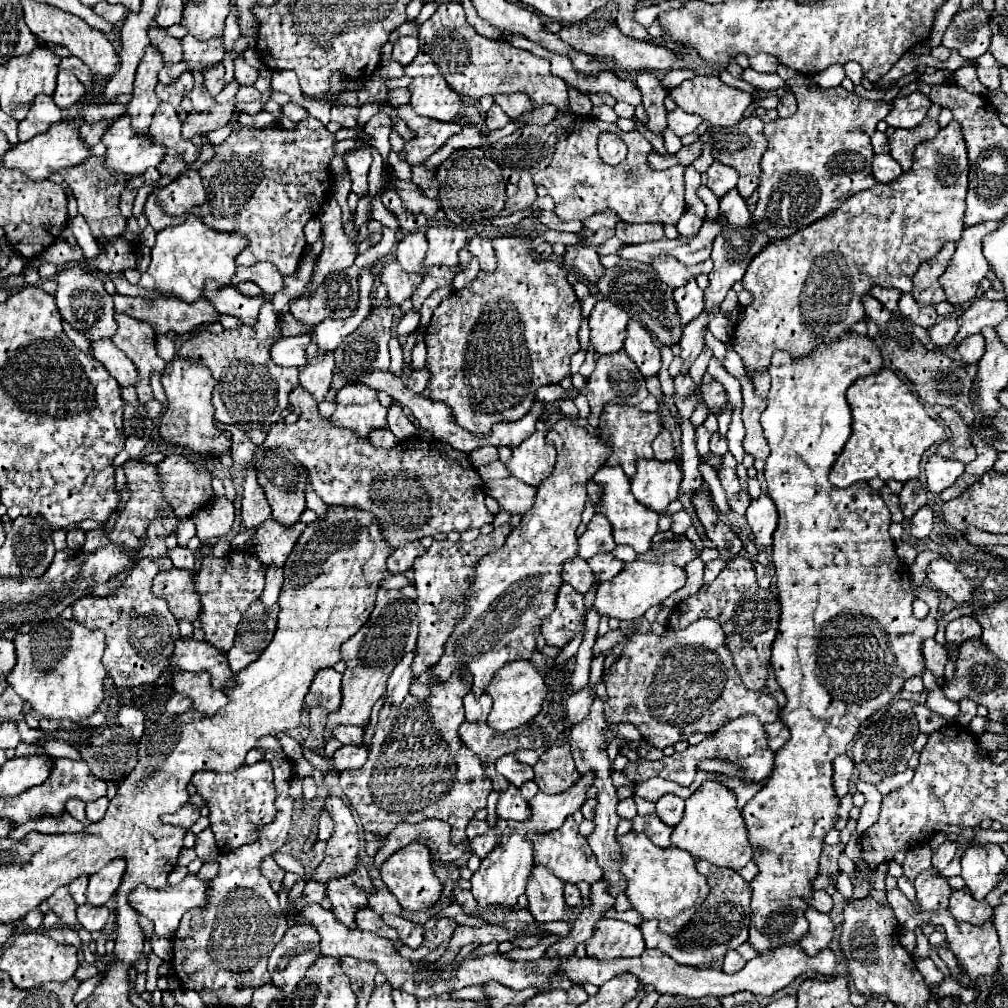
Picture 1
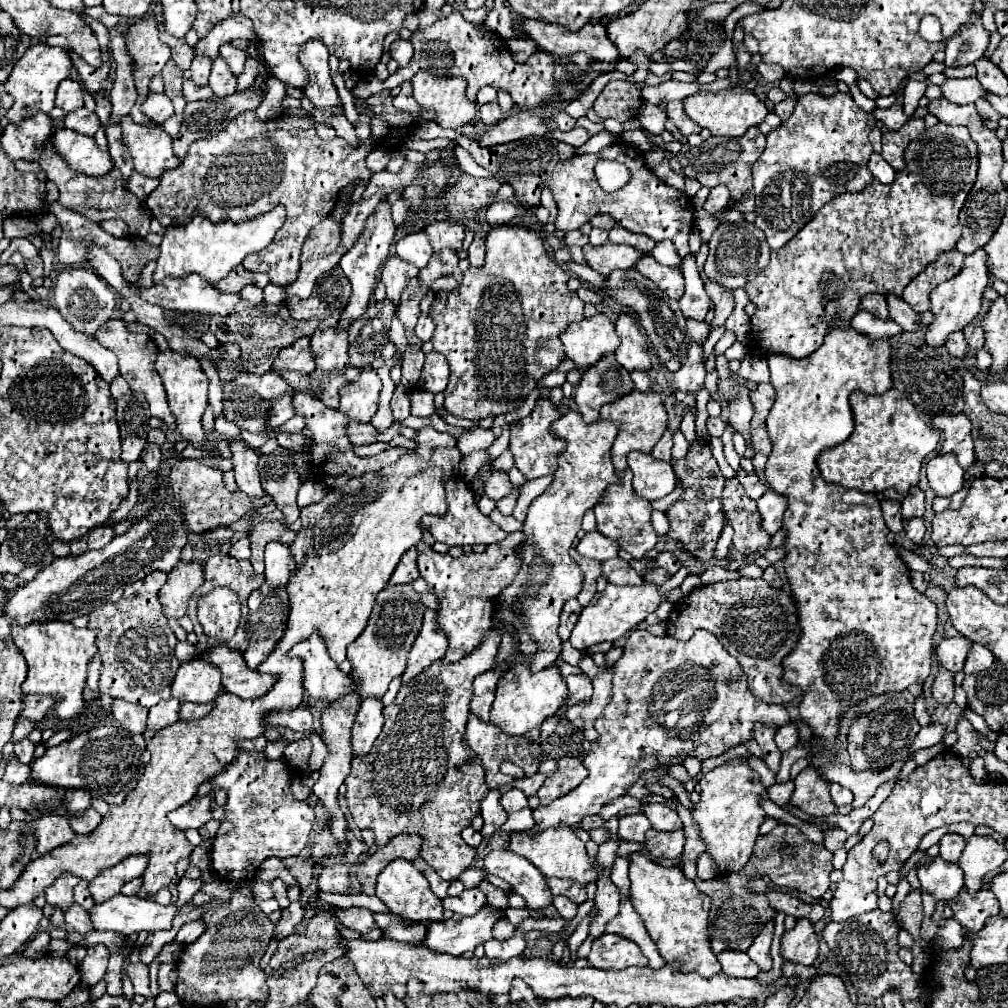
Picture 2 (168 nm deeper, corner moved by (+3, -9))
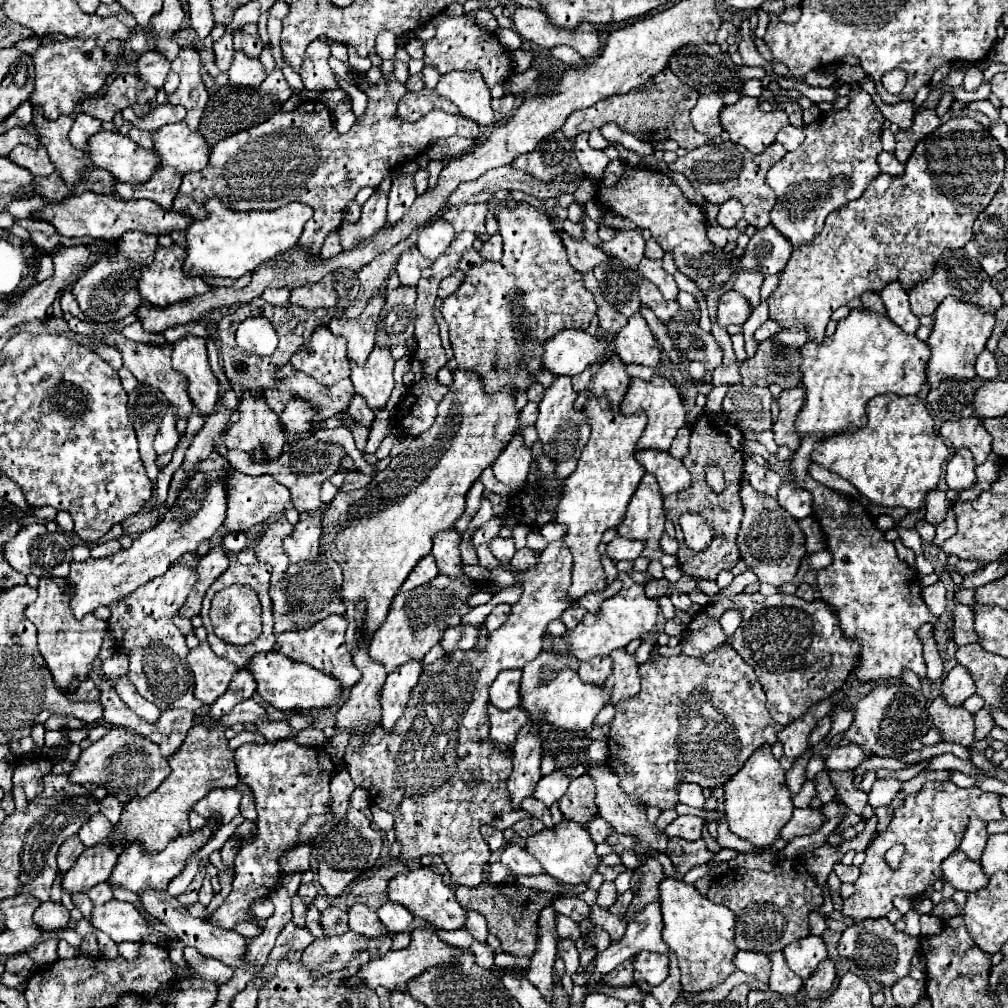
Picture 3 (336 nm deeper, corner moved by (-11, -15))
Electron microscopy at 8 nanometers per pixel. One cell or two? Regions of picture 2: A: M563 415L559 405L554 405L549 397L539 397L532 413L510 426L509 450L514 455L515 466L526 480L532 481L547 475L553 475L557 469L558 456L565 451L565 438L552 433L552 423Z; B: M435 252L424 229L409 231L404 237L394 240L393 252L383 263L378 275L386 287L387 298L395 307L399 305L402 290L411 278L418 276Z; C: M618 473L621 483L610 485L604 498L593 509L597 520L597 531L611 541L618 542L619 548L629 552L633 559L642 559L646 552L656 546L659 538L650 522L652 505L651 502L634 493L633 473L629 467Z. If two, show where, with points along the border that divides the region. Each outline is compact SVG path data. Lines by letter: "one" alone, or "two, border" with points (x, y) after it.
A: one
B: two, border (393, 252), (407, 261), (420, 269)
C: one

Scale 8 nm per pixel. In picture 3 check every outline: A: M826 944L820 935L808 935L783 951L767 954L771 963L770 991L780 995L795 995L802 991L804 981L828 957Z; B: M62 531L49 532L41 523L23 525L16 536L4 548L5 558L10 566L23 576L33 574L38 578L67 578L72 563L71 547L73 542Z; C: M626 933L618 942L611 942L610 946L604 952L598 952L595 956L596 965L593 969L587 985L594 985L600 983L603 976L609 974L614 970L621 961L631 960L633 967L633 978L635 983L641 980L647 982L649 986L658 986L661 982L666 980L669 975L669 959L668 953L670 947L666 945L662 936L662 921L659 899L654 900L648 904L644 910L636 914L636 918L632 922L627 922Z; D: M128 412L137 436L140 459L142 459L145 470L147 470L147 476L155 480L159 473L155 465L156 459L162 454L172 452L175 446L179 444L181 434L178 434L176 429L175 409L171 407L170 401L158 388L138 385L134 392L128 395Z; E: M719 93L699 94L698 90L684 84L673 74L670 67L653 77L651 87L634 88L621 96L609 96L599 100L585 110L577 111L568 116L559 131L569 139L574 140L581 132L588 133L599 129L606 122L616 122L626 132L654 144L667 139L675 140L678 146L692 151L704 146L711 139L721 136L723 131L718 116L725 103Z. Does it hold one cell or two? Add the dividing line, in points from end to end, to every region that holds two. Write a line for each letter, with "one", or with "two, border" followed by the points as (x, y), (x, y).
A: two, border (783, 951), (782, 955), (787, 965), (803, 981)
B: one
C: two, border (666, 955), (654, 951), (641, 950), (629, 958)
D: two, border (170, 407), (160, 420), (152, 442), (152, 447), (158, 455)
E: two, border (701, 94), (688, 114), (693, 127), (710, 139)

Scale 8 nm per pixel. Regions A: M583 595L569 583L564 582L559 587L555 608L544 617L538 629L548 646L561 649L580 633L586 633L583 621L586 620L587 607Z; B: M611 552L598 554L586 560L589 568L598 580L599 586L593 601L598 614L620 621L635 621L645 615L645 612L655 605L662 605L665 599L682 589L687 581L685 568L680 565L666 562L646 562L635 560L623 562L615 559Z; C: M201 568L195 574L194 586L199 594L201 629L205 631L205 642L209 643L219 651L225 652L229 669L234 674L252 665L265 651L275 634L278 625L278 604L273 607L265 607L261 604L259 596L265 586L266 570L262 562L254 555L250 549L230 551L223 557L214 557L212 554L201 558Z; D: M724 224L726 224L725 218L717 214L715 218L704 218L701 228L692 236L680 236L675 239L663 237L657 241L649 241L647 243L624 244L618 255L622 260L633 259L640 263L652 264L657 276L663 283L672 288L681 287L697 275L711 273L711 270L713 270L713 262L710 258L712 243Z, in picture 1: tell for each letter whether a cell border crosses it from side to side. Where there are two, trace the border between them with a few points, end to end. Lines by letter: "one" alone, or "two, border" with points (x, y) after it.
A: one
B: two, border (624, 563), (611, 578), (600, 582)
C: two, border (258, 600), (240, 617), (236, 624), (236, 633), (232, 645), (225, 652)
D: two, border (710, 258), (688, 265), (675, 256), (664, 255), (657, 256), (652, 263)

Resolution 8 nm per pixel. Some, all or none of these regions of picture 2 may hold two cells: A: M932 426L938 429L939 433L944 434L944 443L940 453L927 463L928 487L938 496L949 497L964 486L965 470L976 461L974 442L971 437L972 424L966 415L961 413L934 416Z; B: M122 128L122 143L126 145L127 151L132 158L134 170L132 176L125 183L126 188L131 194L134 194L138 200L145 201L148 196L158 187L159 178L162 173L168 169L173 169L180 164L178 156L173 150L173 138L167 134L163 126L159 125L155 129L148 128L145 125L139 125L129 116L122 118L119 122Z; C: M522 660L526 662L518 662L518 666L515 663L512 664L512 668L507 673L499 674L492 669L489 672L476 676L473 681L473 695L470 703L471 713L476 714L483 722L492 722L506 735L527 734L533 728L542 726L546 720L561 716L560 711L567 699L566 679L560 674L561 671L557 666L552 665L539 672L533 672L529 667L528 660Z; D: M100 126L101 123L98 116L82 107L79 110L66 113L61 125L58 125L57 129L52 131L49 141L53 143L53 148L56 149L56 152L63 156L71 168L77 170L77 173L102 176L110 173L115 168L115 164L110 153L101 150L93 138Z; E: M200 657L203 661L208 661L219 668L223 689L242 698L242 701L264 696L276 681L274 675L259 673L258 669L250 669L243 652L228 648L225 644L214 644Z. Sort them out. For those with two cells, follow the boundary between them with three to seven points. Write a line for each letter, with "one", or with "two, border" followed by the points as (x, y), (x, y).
A: two, border (939, 454), (952, 453), (957, 463), (964, 470)
B: two, border (134, 170), (148, 177), (158, 178)
C: two, border (500, 674), (488, 715), (489, 720)
D: two, border (61, 125), (77, 131), (92, 137)
E: one

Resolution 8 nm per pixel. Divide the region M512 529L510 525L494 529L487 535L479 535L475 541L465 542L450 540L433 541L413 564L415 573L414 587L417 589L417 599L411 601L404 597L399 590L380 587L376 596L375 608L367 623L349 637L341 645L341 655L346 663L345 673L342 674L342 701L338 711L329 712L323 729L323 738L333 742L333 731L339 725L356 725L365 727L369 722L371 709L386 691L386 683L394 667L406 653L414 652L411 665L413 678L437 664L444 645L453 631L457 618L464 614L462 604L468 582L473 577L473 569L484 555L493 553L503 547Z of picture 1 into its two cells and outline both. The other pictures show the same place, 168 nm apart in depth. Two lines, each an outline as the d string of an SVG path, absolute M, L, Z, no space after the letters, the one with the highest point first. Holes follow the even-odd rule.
M508 524L487 535L480 534L475 541L468 543L461 540L456 543L450 540L434 540L433 545L414 561L412 569L415 573L414 587L417 589L417 599L414 602L418 607L418 636L410 668L413 678L420 677L437 664L444 653L444 645L453 631L454 623L464 614L465 606L462 600L468 589L469 579L474 575L473 569L484 555L503 547L511 531Z
M380 587L375 608L367 623L341 645L341 655L346 663L342 674L342 701L338 711L329 712L323 729L323 738L333 742L333 731L339 725L365 727L369 722L371 709L386 691L386 683L394 667L406 653L414 652L418 636L416 602L404 597L399 590Z

